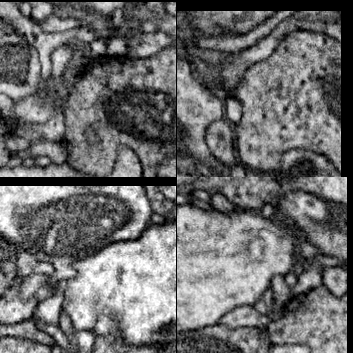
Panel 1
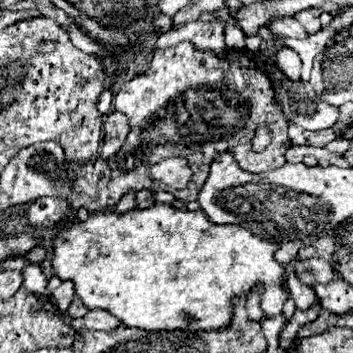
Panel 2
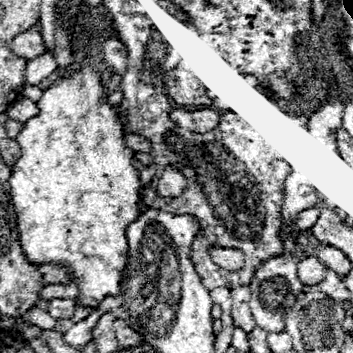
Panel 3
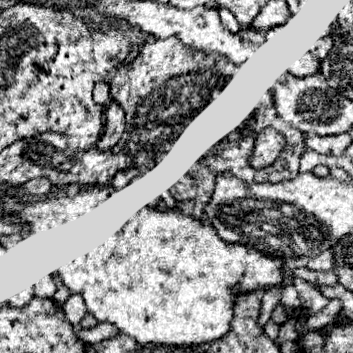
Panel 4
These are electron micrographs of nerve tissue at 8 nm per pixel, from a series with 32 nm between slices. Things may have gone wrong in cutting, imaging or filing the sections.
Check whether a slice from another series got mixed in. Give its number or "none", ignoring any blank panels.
none

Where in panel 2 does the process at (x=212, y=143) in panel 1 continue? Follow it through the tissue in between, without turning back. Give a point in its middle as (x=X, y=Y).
(x=115, y=130)

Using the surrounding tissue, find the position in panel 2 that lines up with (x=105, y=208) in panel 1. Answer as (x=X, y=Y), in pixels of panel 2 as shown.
(x=246, y=194)

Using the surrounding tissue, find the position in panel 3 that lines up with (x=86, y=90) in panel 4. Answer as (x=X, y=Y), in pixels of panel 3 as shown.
(x=244, y=67)

